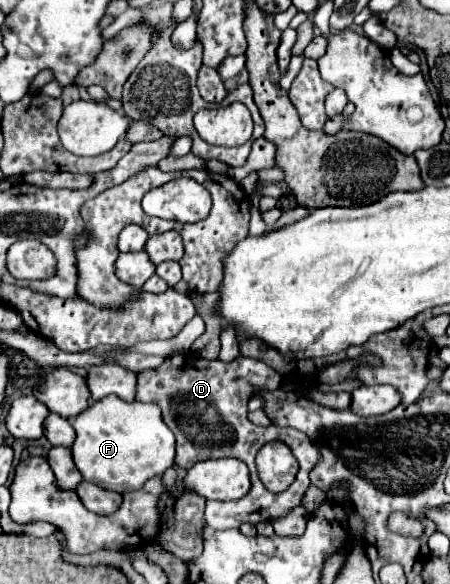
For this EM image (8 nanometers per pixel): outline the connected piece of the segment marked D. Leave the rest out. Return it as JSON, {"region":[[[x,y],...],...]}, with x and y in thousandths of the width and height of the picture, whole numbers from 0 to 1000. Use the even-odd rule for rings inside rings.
{"region":[[[398,603],[376,613],[353,630],[340,630],[340,644],[304,644],[304,685],[309,688],[340,688],[358,699],[367,726],[393,750],[393,781],[389,795],[407,805],[420,805],[433,791],[473,788],[473,784],[531,784],[558,805],[558,839],[540,853],[540,870],[496,870],[456,877],[460,901],[473,908],[504,908],[531,904],[540,894],[576,897],[589,890],[620,887],[638,880],[647,870],[664,866],[669,849],[687,836],[687,805],[700,798],[709,777],[691,753],[651,733],[624,729],[567,729],[549,716],[549,688],[576,664],[620,664],[624,644],[607,630],[593,630],[580,616],[558,616],[549,610],[527,610],[513,620],[496,620],[487,613],[460,616],[438,610],[433,603]],[[620,753],[638,760],[651,781],[664,791],[664,808],[656,825],[647,829],[647,842],[598,842],[571,808],[567,781],[571,774],[607,757]]]}

